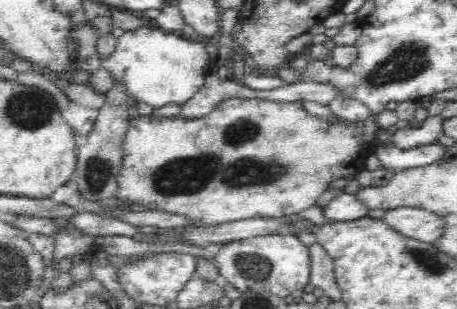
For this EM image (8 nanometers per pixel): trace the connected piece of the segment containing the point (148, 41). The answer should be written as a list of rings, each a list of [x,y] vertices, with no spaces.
[[[150,25],[128,31],[117,39],[116,49],[100,55],[100,66],[110,73],[113,85],[121,85],[130,102],[152,109],[186,103],[206,83],[206,73],[216,57],[206,51],[207,42],[181,33],[167,32]]]

